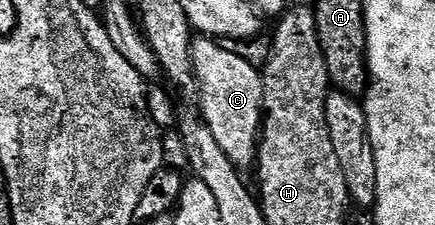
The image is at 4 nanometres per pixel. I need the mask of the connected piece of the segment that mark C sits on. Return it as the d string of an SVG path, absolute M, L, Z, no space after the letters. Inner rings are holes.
M198 35L191 40L192 63L198 80L196 100L202 104L201 120L216 135L220 151L228 155L233 165L239 170L255 164L260 144L262 127L262 75L256 66L246 63L239 55L234 55L219 45L213 37Z

